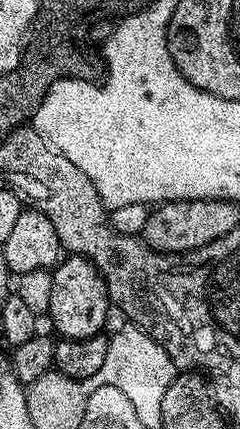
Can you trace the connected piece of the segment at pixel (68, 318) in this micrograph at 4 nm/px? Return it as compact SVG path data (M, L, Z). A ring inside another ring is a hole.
M65 255L55 268L51 269L50 306L46 313L52 319L59 335L66 340L81 340L99 336L105 331L104 323L108 320L108 287L102 274L85 256Z

